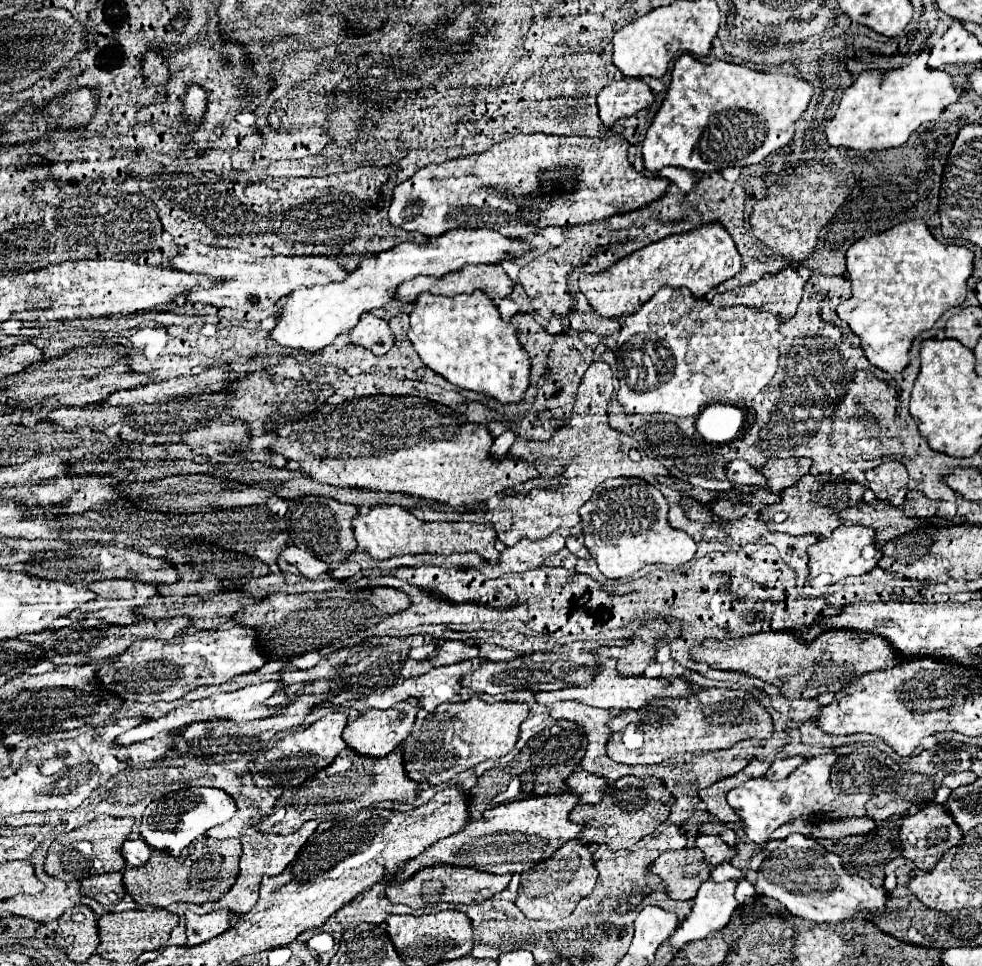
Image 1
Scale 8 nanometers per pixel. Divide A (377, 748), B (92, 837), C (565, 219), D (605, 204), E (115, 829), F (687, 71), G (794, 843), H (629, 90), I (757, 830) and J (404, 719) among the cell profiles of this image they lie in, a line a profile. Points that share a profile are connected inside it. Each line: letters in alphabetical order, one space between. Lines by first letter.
A J
B E
C D
F
G
H
I

